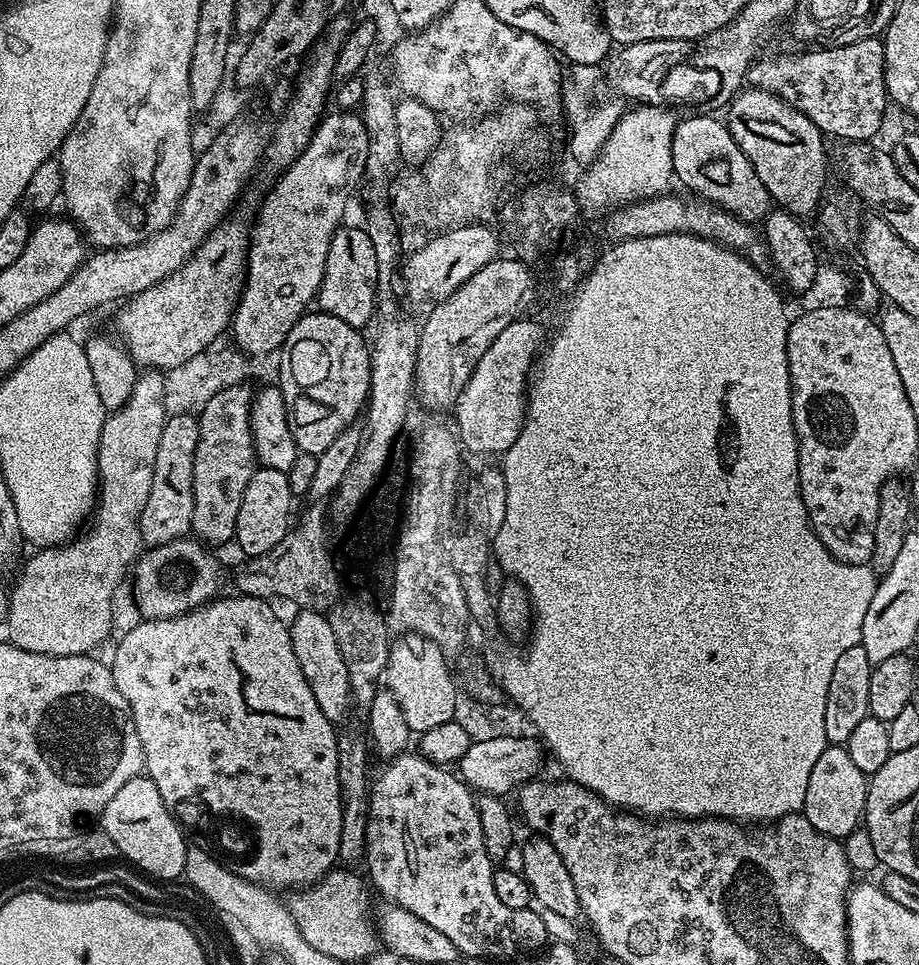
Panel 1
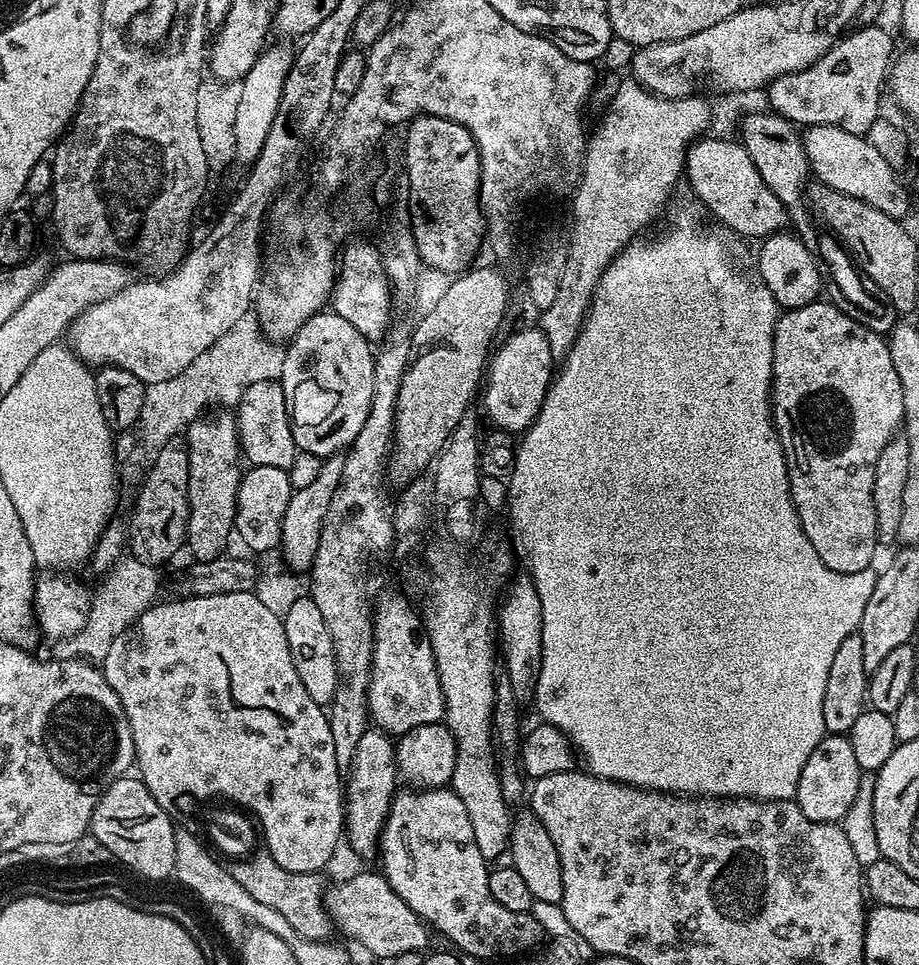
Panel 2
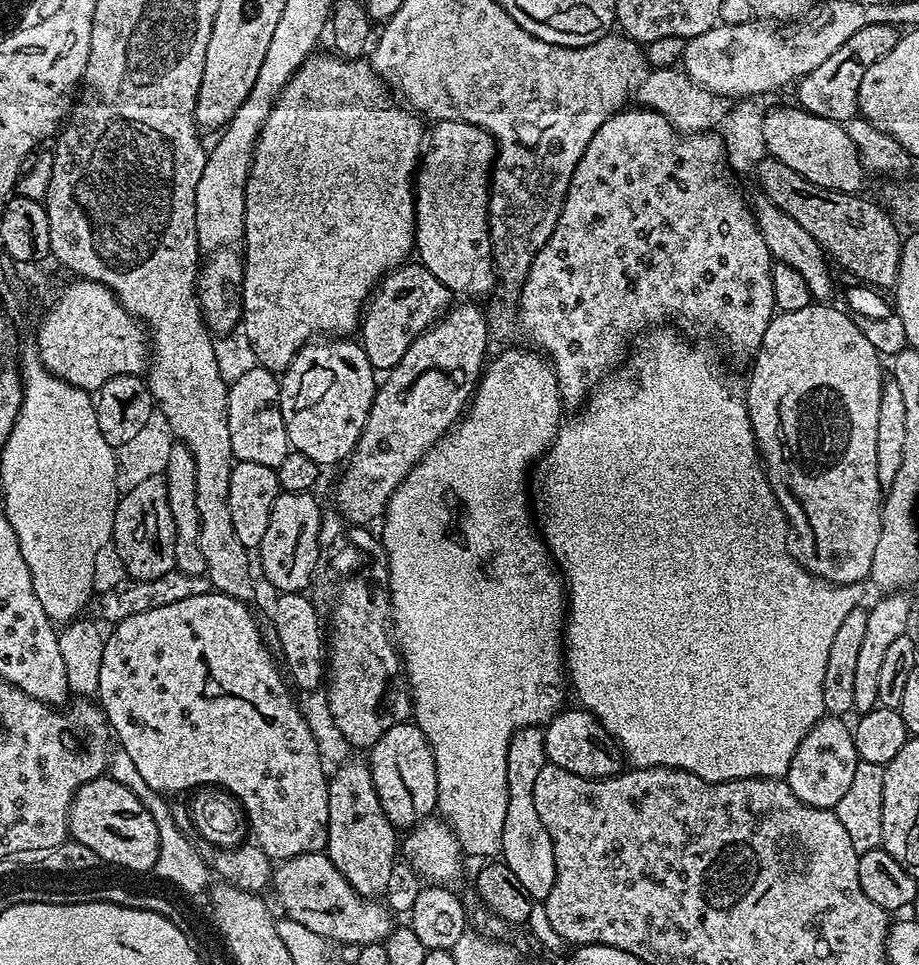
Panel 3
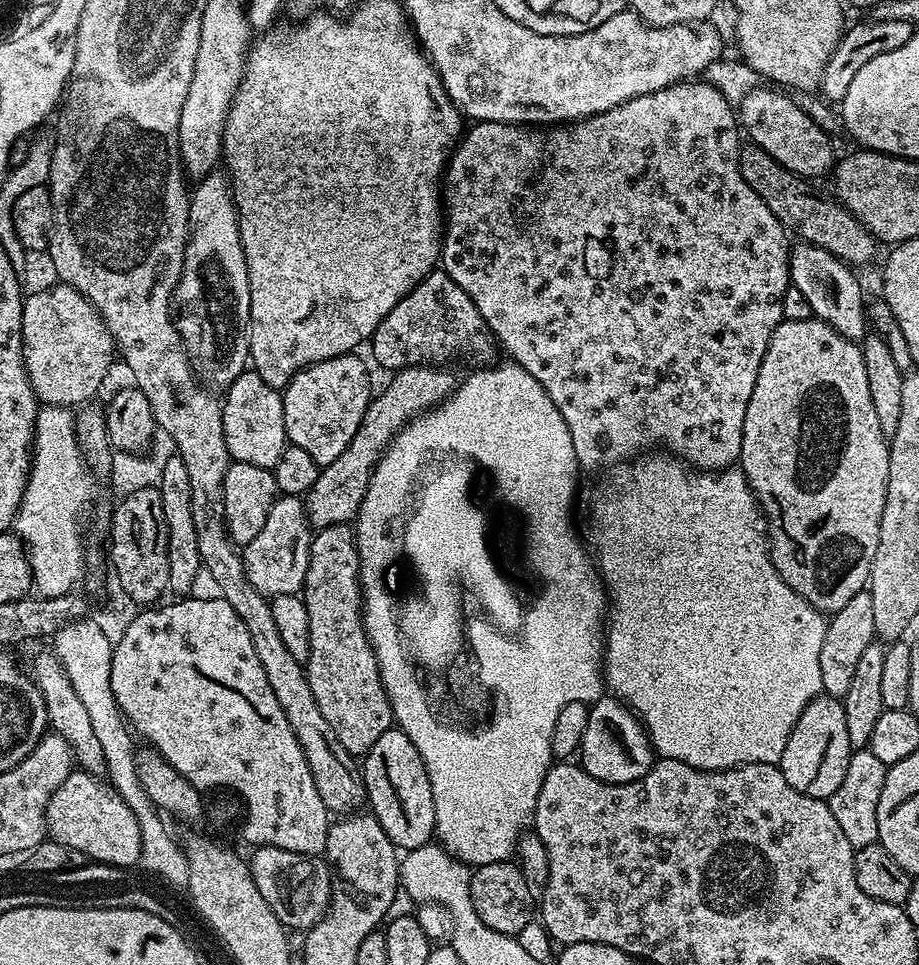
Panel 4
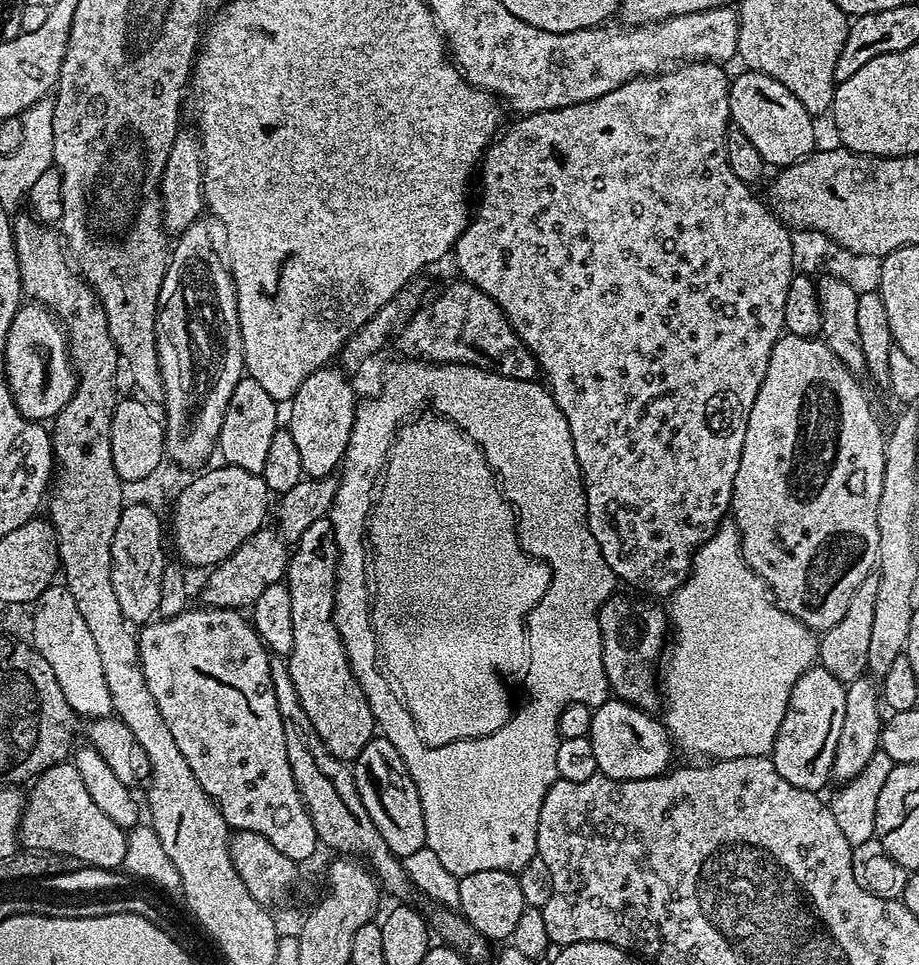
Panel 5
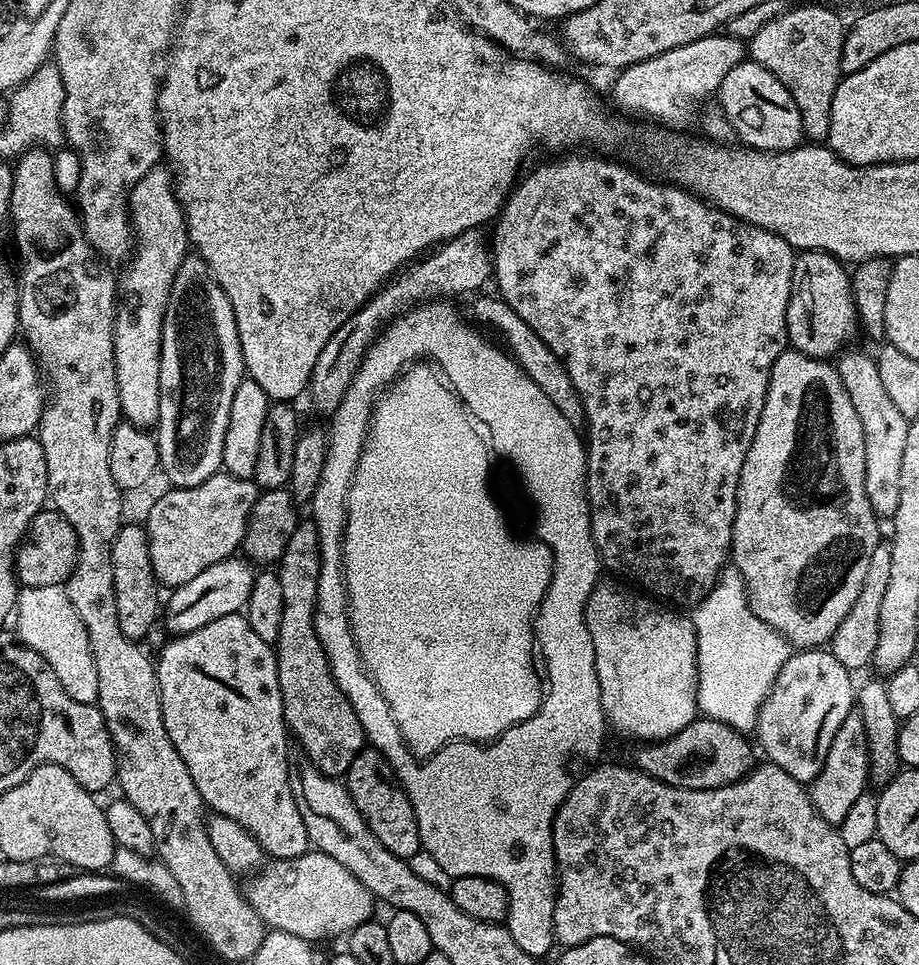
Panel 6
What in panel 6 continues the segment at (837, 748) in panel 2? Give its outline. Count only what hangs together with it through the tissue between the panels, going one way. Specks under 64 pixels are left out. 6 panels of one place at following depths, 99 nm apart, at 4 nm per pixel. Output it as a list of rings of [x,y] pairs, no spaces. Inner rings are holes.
[[[823,647],[796,650],[789,655],[782,666],[778,678],[772,684],[772,690],[762,702],[760,713],[756,719],[754,736],[760,739],[764,752],[771,763],[778,765],[790,778],[800,784],[811,785],[812,779],[822,770],[822,762],[826,762],[826,753],[830,751],[830,742],[834,742],[834,734],[838,734],[838,726],[842,726],[842,718],[854,711],[853,673],[848,671],[838,658],[834,658],[831,650]]]

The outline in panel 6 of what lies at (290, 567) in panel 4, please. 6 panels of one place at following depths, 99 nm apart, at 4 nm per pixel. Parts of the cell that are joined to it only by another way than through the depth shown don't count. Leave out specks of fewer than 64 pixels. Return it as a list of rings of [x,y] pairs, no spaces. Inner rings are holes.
[[[229,558],[222,562],[214,562],[214,566],[202,570],[202,574],[198,574],[198,578],[190,578],[190,582],[171,589],[172,597],[169,600],[167,597],[162,608],[163,627],[176,636],[185,636],[194,630],[202,630],[202,626],[210,626],[210,622],[214,622],[214,618],[226,618],[226,614],[235,612],[243,613],[247,609],[248,599],[254,590],[256,574],[257,569],[244,558]]]

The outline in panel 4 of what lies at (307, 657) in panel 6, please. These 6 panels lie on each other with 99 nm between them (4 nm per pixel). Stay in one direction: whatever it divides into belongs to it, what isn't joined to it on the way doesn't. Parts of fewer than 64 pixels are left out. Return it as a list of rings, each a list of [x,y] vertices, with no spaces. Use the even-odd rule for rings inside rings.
[[[331,524],[313,535],[302,599],[306,614],[310,614],[310,654],[306,661],[306,671],[310,690],[314,690],[314,702],[318,702],[318,710],[322,710],[322,718],[326,718],[328,731],[341,749],[349,757],[363,757],[370,750],[370,746],[374,746],[374,742],[378,742],[378,738],[382,738],[382,734],[386,734],[386,730],[393,727],[394,721],[386,690],[382,686],[382,678],[378,674],[374,650],[364,633],[360,559],[353,529],[348,524]]]

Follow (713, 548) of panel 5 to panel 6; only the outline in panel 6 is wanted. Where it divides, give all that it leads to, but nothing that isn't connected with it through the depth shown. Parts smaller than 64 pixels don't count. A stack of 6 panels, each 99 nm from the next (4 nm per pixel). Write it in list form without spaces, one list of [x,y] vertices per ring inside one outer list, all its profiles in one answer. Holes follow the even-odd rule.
[[[735,566],[725,567],[716,579],[715,586],[707,596],[695,605],[691,613],[692,625],[696,628],[698,646],[698,690],[696,707],[709,720],[717,720],[730,726],[736,732],[751,733],[756,726],[762,702],[772,690],[772,684],[778,678],[782,666],[788,661],[790,645],[784,637],[778,635],[770,625],[762,622],[748,605],[748,590],[744,579]]]

